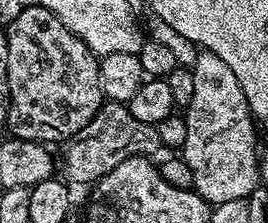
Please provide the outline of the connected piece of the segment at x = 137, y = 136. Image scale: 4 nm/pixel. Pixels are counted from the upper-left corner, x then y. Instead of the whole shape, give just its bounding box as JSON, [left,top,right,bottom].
[60,100,160,187]

